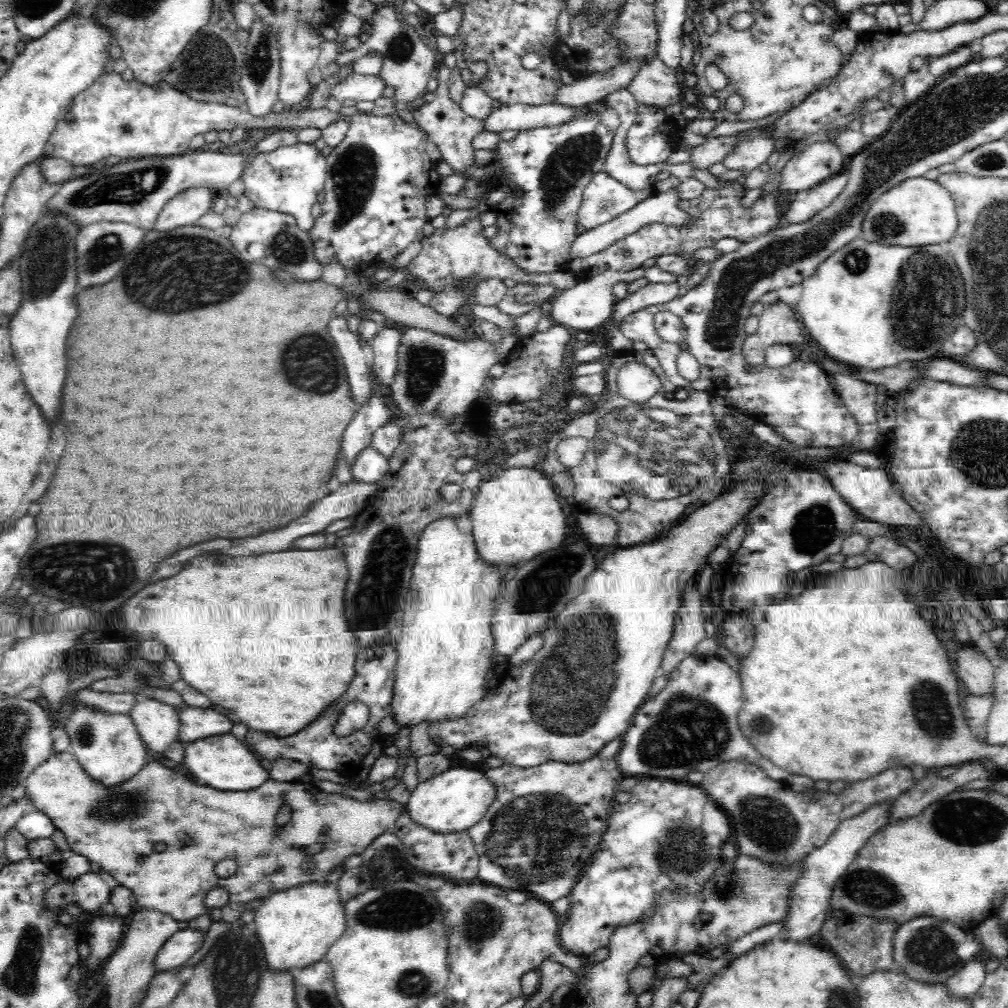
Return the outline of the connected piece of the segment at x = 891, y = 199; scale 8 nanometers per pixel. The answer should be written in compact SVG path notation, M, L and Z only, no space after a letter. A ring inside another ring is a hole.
M920 176L903 180L872 204L862 221L860 237L866 241L876 240L896 246L947 244L958 225L955 203L950 193L937 181Z

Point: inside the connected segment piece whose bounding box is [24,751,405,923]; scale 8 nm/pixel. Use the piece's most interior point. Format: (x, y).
(200, 826)

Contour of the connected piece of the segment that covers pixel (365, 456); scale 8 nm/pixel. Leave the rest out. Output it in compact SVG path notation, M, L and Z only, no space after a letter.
M370 444L354 460L351 466L352 480L378 484L388 469L388 459Z

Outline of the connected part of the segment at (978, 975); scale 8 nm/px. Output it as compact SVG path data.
M986 957L980 960L970 960L956 971L946 982L949 994L954 998L972 999L975 992L982 986L987 972L985 971Z

